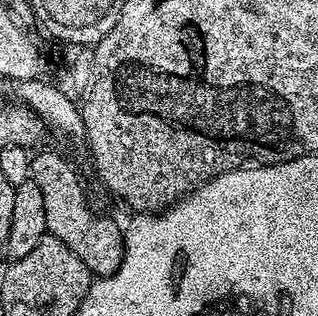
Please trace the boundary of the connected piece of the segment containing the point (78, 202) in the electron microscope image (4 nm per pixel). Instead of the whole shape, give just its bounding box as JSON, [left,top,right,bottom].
[30,152,124,277]

